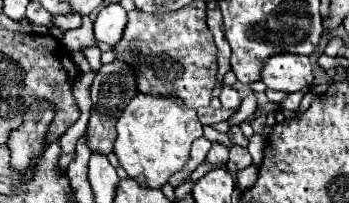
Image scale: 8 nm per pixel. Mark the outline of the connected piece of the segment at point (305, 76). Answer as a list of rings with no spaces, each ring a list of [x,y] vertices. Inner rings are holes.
[[[278,54],[264,62],[262,82],[270,90],[292,94],[314,82],[314,66],[308,56]]]

